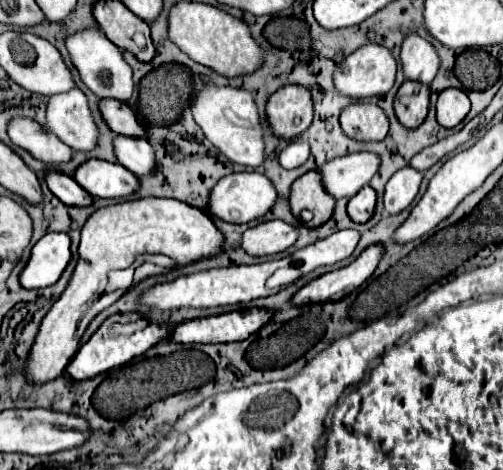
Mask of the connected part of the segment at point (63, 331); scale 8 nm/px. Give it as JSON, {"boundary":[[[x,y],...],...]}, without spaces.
{"boundary":[[[140,198],[96,210],[82,228],[82,240],[78,248],[80,260],[74,276],[62,298],[56,300],[50,312],[44,316],[40,332],[30,348],[24,368],[26,380],[32,384],[46,384],[62,376],[94,316],[98,316],[124,294],[124,290],[116,290],[112,294],[106,292],[106,274],[110,270],[130,268],[140,254],[164,254],[182,266],[184,262],[196,262],[196,258],[216,254],[216,250],[220,250],[220,242],[224,242],[224,238],[220,238],[220,230],[216,230],[214,222],[200,208],[192,208],[178,200]]]}

